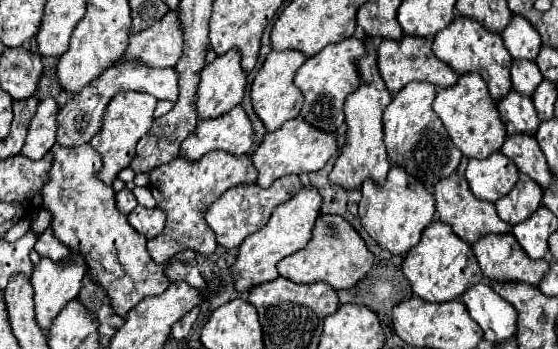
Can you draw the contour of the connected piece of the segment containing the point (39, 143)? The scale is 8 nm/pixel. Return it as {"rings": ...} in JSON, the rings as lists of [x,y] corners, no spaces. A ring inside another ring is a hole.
{"rings":[[[46,98],[40,102],[36,116],[30,122],[28,138],[22,148],[22,154],[26,154],[32,160],[40,160],[50,148],[56,144],[56,130],[58,130],[58,112],[60,106],[54,98]]]}

